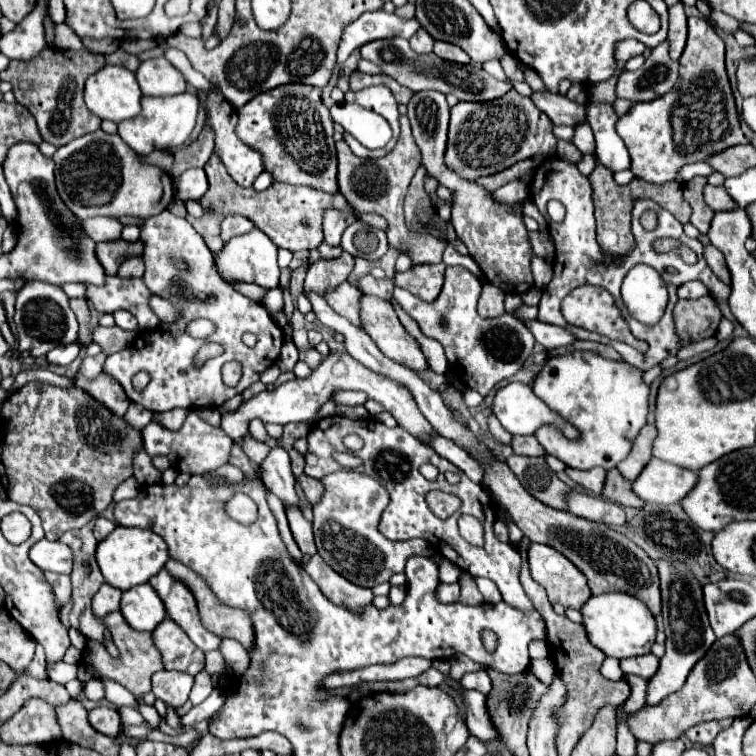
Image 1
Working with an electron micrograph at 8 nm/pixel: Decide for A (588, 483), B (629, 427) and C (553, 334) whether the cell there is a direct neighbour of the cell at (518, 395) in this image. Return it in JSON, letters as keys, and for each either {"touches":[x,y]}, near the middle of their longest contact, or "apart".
{"A":"apart","B":{"touches":[560,415]},"C":"apart"}

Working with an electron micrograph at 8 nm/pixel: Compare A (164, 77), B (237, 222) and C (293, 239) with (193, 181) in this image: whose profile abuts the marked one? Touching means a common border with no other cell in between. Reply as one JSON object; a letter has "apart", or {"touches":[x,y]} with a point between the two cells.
{"A":"apart","B":"apart","C":{"touches":[207,182]}}

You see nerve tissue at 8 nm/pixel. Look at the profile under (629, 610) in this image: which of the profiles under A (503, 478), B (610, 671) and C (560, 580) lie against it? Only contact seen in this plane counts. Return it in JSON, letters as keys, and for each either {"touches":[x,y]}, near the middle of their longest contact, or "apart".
{"A":{"touches":[629,594]},"B":{"touches":[612,657]},"C":{"touches":[585,602]}}

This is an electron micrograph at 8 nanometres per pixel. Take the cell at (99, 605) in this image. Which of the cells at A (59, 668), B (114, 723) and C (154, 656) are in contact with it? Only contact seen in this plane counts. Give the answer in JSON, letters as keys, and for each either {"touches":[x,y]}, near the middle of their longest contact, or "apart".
{"A":"apart","B":"apart","C":{"touches":[111,612]}}

